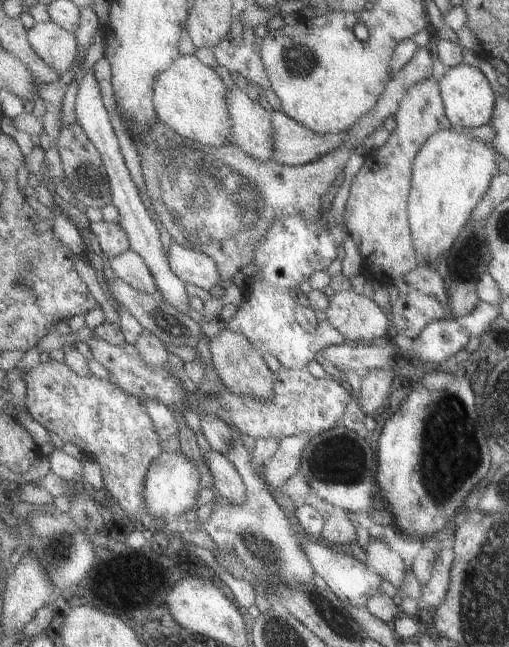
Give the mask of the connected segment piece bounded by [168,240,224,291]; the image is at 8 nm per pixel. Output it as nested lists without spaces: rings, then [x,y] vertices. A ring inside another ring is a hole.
[[[173,240],[168,253],[172,270],[187,283],[209,291],[224,279],[217,260],[202,251]]]

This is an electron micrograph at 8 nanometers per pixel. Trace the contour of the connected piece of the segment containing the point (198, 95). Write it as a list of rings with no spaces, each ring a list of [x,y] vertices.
[[[182,55],[172,67],[158,75],[155,106],[160,120],[182,136],[211,147],[232,144],[233,116],[230,112],[229,88],[222,76],[196,55]]]

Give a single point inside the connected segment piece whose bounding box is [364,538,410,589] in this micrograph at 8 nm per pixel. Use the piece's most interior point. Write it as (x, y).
(388, 563)

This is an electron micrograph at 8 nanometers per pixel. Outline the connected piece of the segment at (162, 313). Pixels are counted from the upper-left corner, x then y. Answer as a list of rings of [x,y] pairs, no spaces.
[[[120,278],[109,280],[108,288],[108,293],[112,296],[110,298],[114,298],[118,304],[124,306],[130,314],[140,321],[144,329],[150,329],[154,334],[160,336],[166,344],[196,347],[200,344],[200,340],[206,337],[200,322],[196,322],[194,318],[183,313],[178,307],[164,302],[162,296],[142,292]]]

